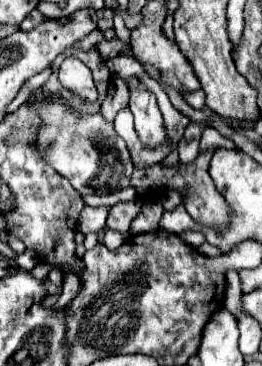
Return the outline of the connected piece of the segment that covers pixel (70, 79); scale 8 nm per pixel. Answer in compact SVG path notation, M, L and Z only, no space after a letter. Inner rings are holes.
M68 57L64 59L64 63L59 68L59 81L72 95L80 97L82 103L94 102L98 97L91 70L77 58Z

